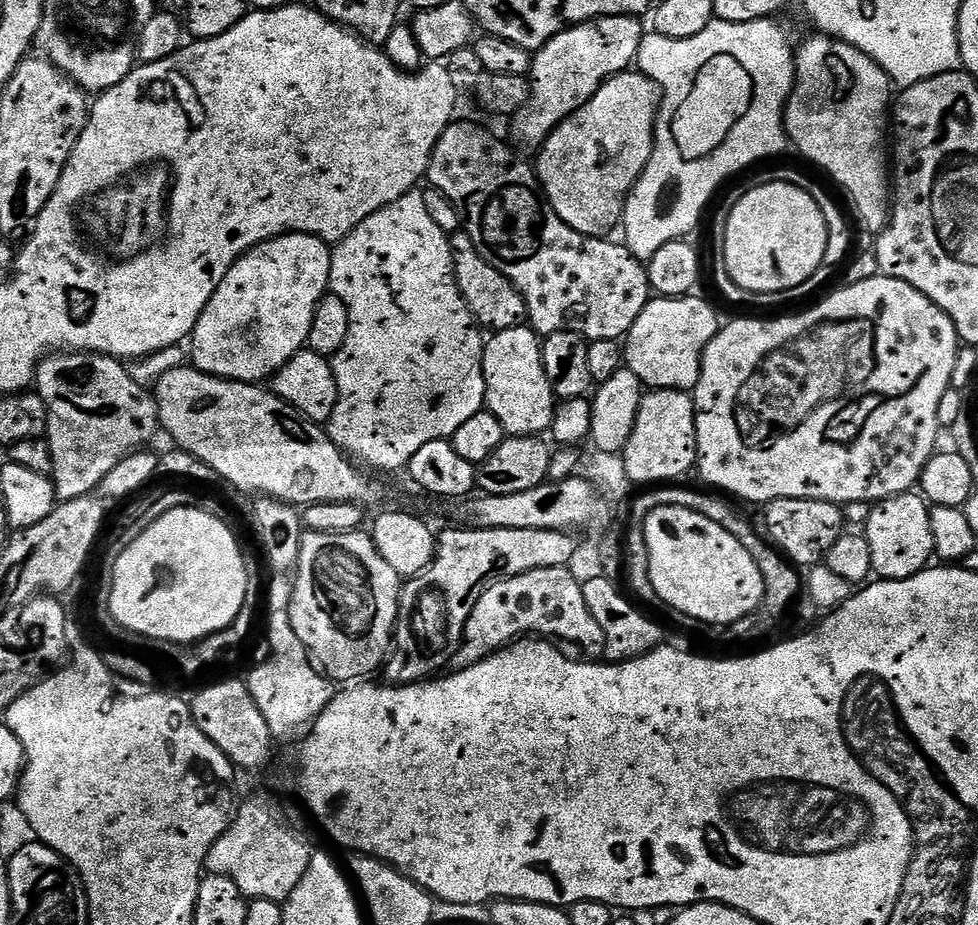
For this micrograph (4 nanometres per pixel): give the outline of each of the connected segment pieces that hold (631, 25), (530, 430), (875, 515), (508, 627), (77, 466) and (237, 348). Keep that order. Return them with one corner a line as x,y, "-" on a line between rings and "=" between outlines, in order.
602,16
595,22
577,24
564,29
549,40
539,52
535,53
530,73
530,91
528,100
511,117
512,140
517,149
525,148
526,151
535,153
543,148
548,135
564,121
567,116
572,116
590,97
603,86
604,81
619,72
627,72
633,67
640,44
644,41
646,28
635,16
=
521,326
491,333
487,337
484,346
484,381
486,382
486,394
484,402
487,411
502,422
505,433
508,436
535,436
547,433
552,427
554,410
557,406
557,398
550,390
550,378
546,378
546,370
542,366
542,340
531,327
=
905,494
871,505
866,535
870,542
873,573
881,580
905,580
929,567
934,556
934,530
930,530
930,505
923,495
=
539,568
499,580
478,598
478,606
474,606
474,614
470,614
464,627
464,639
450,661
451,667
456,670
469,668
509,642
529,634
557,641
569,640
588,658
604,655
602,626
594,622
594,614
590,614
590,606
586,606
583,583
579,579
576,581
575,574
568,568
=
61,350
41,360
35,391
48,403
46,439
52,455
52,485
57,501
95,493
102,478
133,450
140,450
158,432
156,402
149,389
131,381
115,356
=
288,232
262,242
230,266
190,337
190,360
199,372
243,384
271,381
290,358
305,351
314,310
329,291
332,248
318,236

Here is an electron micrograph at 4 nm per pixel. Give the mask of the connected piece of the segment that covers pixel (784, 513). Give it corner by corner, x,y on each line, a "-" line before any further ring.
782,498
781,500
772,500
763,509
764,524
768,527
766,536
769,541
793,565
808,564
807,566
816,566
827,557
828,551
834,546
834,542
838,542
838,538
845,535
844,516
841,505
831,504
830,502
822,502
821,500
791,500
790,498

